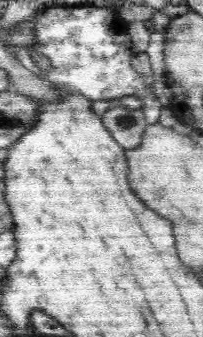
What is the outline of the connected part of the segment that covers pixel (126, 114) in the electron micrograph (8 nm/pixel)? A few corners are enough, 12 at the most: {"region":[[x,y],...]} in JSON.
{"region":[[114,104],[102,114],[126,151],[142,143],[144,112]]}

